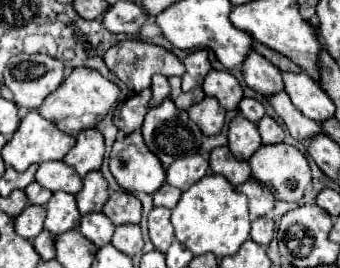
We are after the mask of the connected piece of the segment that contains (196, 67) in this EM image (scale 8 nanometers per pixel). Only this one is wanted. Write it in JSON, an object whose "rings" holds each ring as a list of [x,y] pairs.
{"rings":[[[196,50],[196,52],[188,54],[184,60],[184,66],[186,66],[186,74],[182,76],[182,90],[184,92],[188,92],[196,86],[202,86],[206,74],[212,70],[206,50]]]}

